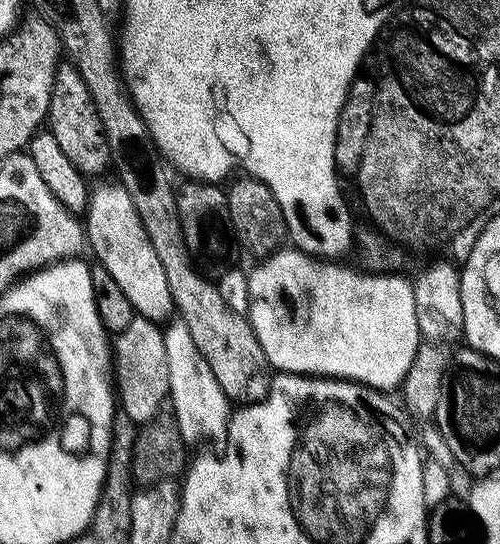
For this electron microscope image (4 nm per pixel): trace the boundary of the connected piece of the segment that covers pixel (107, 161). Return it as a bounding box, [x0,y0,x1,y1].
[48,61,111,177]

